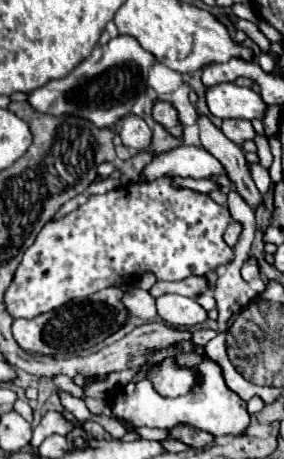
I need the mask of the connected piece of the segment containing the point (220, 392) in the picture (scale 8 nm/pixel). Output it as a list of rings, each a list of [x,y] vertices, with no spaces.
[[[189,351],[187,355],[179,355],[179,363],[183,367],[195,367],[199,371],[199,387],[195,391],[189,391],[181,397],[161,397],[153,387],[149,379],[141,379],[139,383],[127,383],[123,389],[113,393],[109,399],[111,411],[117,419],[127,421],[131,427],[159,427],[159,429],[171,429],[175,425],[189,425],[201,431],[207,431],[215,437],[221,435],[243,435],[249,427],[249,413],[247,403],[233,393],[223,379],[221,367],[207,359],[205,355],[195,355],[195,351]]]

